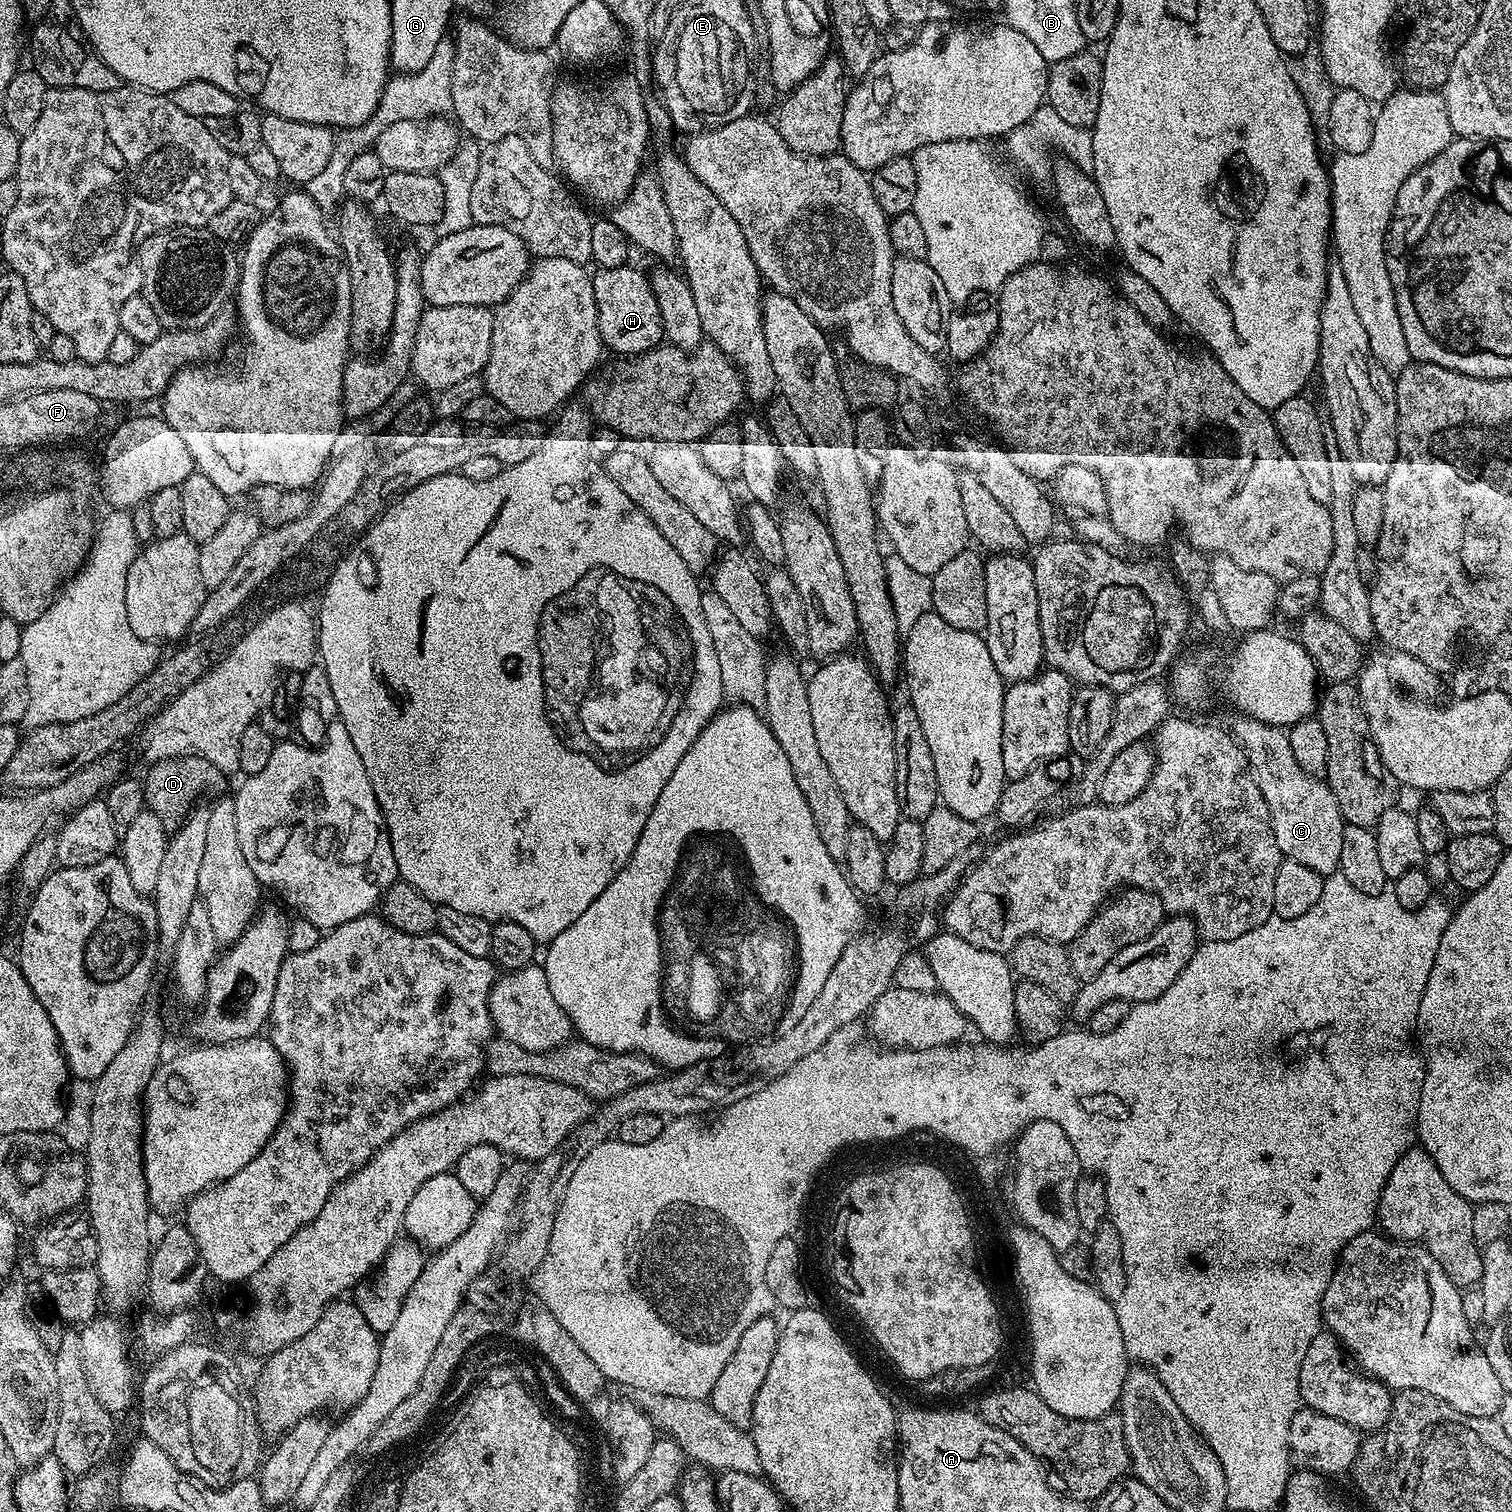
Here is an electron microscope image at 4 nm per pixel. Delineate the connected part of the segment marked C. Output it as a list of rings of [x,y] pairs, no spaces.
[[[1240,714],[1230,724],[1232,737],[1240,743],[1248,759],[1248,770],[1256,781],[1262,798],[1270,810],[1274,842],[1281,857],[1302,862],[1320,876],[1329,876],[1337,871],[1342,858],[1342,830],[1345,822],[1338,810],[1338,802],[1327,783],[1319,776],[1306,774],[1290,750],[1288,733],[1266,722]]]

